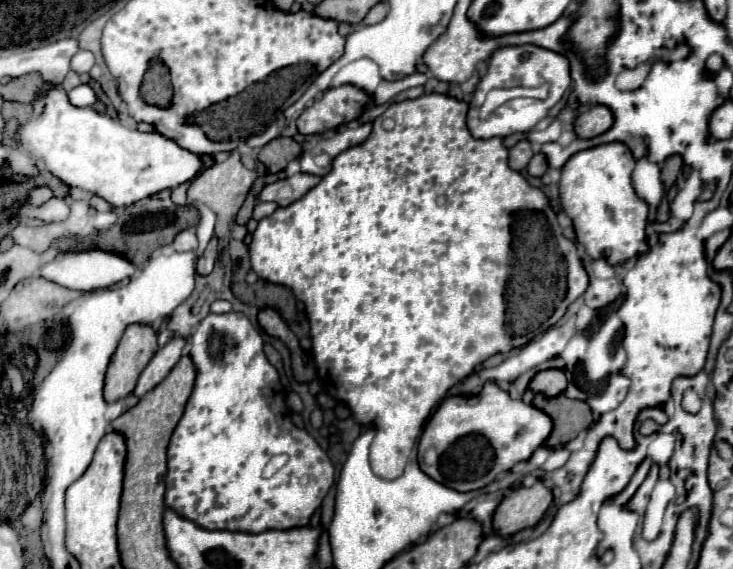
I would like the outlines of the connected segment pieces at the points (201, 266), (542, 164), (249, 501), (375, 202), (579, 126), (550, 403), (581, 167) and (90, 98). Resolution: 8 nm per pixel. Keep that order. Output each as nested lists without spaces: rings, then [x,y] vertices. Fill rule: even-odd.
[[[212,237],[212,241],[208,243],[208,249],[200,255],[200,261],[196,265],[196,271],[200,275],[208,275],[212,273],[212,267],[214,267],[214,261],[216,261],[216,247],[218,247],[218,239]]]
[[[536,153],[536,155],[530,159],[526,171],[528,171],[528,175],[532,175],[532,177],[542,177],[542,175],[546,173],[546,169],[548,169],[548,163],[546,163],[544,153]]]
[[[230,311],[230,313],[222,313],[222,315],[216,315],[216,313],[210,313],[204,321],[200,321],[200,325],[196,327],[194,335],[192,335],[192,359],[196,363],[196,369],[198,369],[198,377],[196,377],[196,385],[194,385],[194,391],[186,403],[186,411],[172,435],[172,441],[170,441],[170,447],[168,447],[168,473],[166,473],[166,505],[170,509],[174,509],[178,515],[198,523],[200,527],[204,529],[228,529],[228,531],[248,531],[248,533],[260,533],[260,531],[266,531],[266,529],[292,529],[292,527],[300,527],[300,525],[308,525],[310,517],[314,515],[314,511],[320,507],[322,499],[326,497],[328,489],[332,487],[334,483],[334,467],[328,459],[328,455],[318,447],[318,443],[304,431],[304,429],[298,429],[292,421],[290,421],[290,413],[288,413],[288,407],[286,407],[286,401],[284,401],[284,391],[282,391],[282,385],[280,385],[280,379],[278,379],[278,373],[276,369],[268,363],[264,351],[262,351],[262,337],[260,333],[252,327],[250,319],[244,315],[244,313],[236,313],[236,311]],[[274,455],[288,455],[288,463],[278,469],[270,479],[262,479],[262,469],[264,465],[268,463],[270,457]]]
[[[430,93],[430,95],[420,95],[416,99],[406,99],[406,101],[400,101],[400,103],[392,103],[376,121],[374,121],[374,129],[370,133],[370,137],[366,141],[362,141],[360,145],[354,145],[352,149],[346,149],[344,153],[340,153],[336,159],[334,159],[334,165],[330,169],[328,175],[322,177],[322,181],[310,189],[302,199],[294,201],[292,205],[288,207],[280,207],[276,209],[270,217],[264,217],[260,223],[258,223],[258,229],[254,231],[252,235],[252,243],[250,243],[250,263],[252,263],[252,269],[258,273],[260,279],[264,281],[270,281],[270,283],[280,283],[280,285],[286,285],[294,291],[294,295],[306,305],[306,315],[308,315],[308,323],[310,323],[310,339],[312,339],[312,353],[314,353],[314,361],[316,361],[316,369],[318,369],[318,377],[322,381],[322,387],[326,389],[328,395],[332,395],[334,399],[338,401],[344,401],[352,415],[354,415],[354,421],[360,423],[360,425],[374,425],[376,429],[376,437],[372,441],[372,449],[370,449],[370,465],[372,465],[372,471],[378,475],[378,477],[384,477],[384,479],[396,479],[400,477],[400,473],[404,471],[406,467],[406,461],[426,425],[426,419],[430,417],[432,409],[436,407],[436,403],[448,393],[450,387],[454,387],[458,381],[462,381],[466,375],[470,375],[474,371],[476,365],[484,363],[488,357],[496,355],[497,353],[505,353],[512,351],[514,348],[522,347],[526,345],[533,336],[531,334],[524,335],[522,337],[514,337],[509,335],[505,331],[505,320],[506,320],[506,303],[504,300],[505,285],[510,276],[510,223],[512,223],[512,211],[520,211],[520,209],[544,209],[548,205],[548,199],[546,195],[538,189],[538,187],[532,187],[518,171],[510,169],[506,163],[508,163],[508,149],[502,145],[502,139],[500,137],[490,137],[490,139],[474,139],[470,133],[468,133],[468,127],[466,127],[466,111],[468,111],[468,103],[466,101],[458,101],[454,97],[448,97],[448,95],[440,95],[440,93]],[[384,119],[394,119],[394,127],[392,129],[384,129],[382,127],[382,121]]]
[[[594,105],[592,109],[580,113],[574,121],[574,133],[582,139],[590,139],[596,135],[602,135],[604,131],[608,131],[614,123],[612,111],[604,105]]]
[[[536,395],[532,405],[544,411],[554,423],[550,437],[544,441],[544,445],[548,447],[558,447],[572,441],[580,431],[588,429],[588,425],[592,423],[590,407],[584,401],[574,401],[568,399],[566,395],[556,397]]]
[[[620,143],[598,145],[596,149],[584,149],[568,159],[568,165],[560,169],[560,203],[564,213],[572,219],[578,241],[586,247],[592,259],[604,257],[610,265],[620,265],[636,255],[648,251],[646,243],[646,217],[648,205],[636,195],[632,187],[634,157],[630,149]]]
[[[78,85],[78,87],[74,87],[68,93],[68,97],[70,97],[70,103],[76,105],[76,107],[90,107],[90,105],[96,103],[96,95],[94,95],[94,91],[92,91],[90,85]]]

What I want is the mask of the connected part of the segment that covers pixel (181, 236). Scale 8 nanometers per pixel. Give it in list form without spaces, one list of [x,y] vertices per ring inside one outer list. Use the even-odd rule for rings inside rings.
[[[188,227],[188,229],[180,231],[172,241],[174,251],[192,251],[192,249],[196,249],[196,245],[198,245],[198,241],[196,241],[194,227]]]

